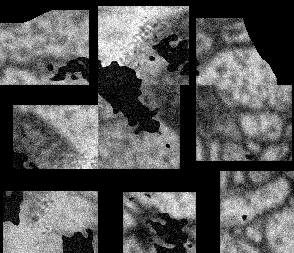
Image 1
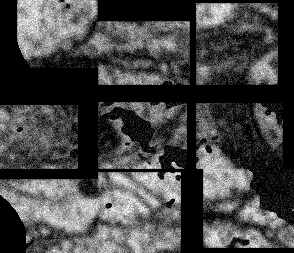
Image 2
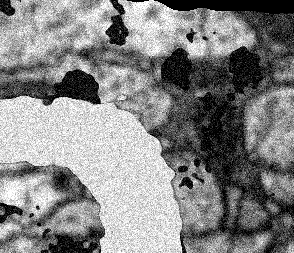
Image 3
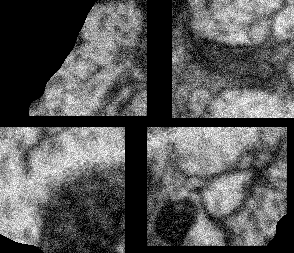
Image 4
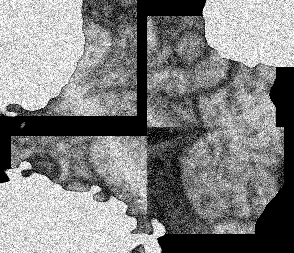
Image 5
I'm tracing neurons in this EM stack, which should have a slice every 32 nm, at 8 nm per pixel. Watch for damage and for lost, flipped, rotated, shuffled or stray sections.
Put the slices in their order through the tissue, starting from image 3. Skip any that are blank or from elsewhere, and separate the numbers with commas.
3, 1, 2, 5, 4

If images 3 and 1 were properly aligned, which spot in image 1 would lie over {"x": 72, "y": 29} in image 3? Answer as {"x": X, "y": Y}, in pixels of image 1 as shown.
{"x": 9, "y": 45}

